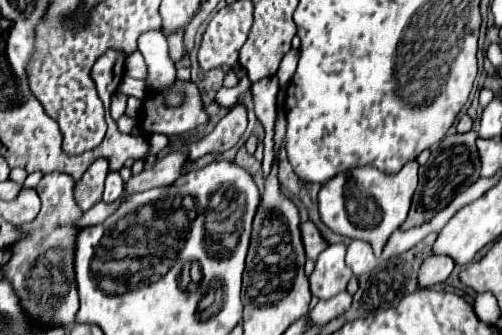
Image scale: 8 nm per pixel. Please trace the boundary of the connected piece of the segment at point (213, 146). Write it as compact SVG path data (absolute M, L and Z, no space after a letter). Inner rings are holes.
M242 105L230 109L228 115L214 127L214 131L208 137L190 145L190 153L188 153L190 159L200 159L208 153L224 153L232 149L244 135L246 125L248 125L246 109Z

